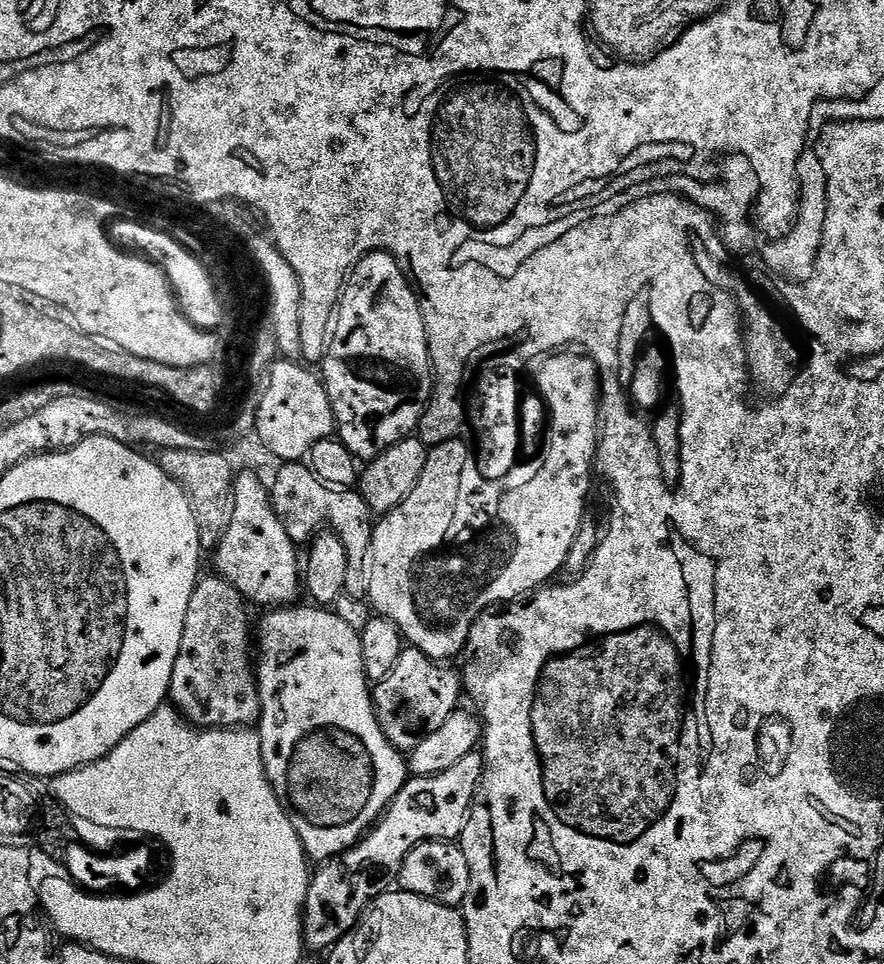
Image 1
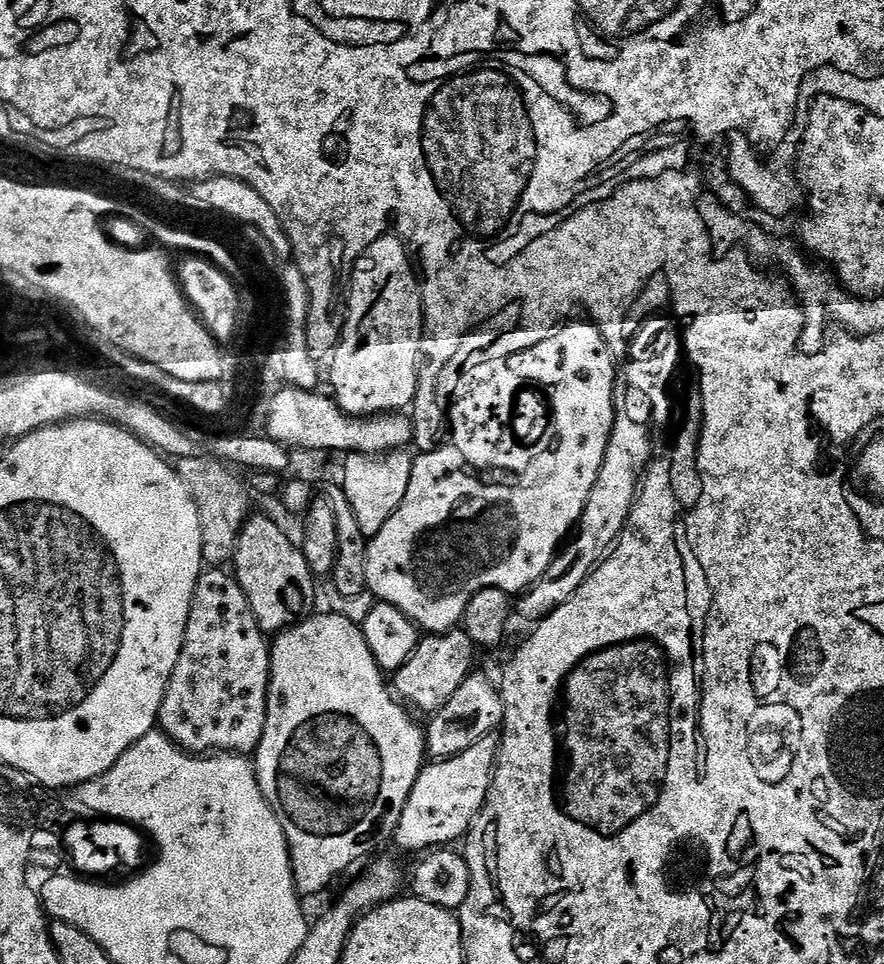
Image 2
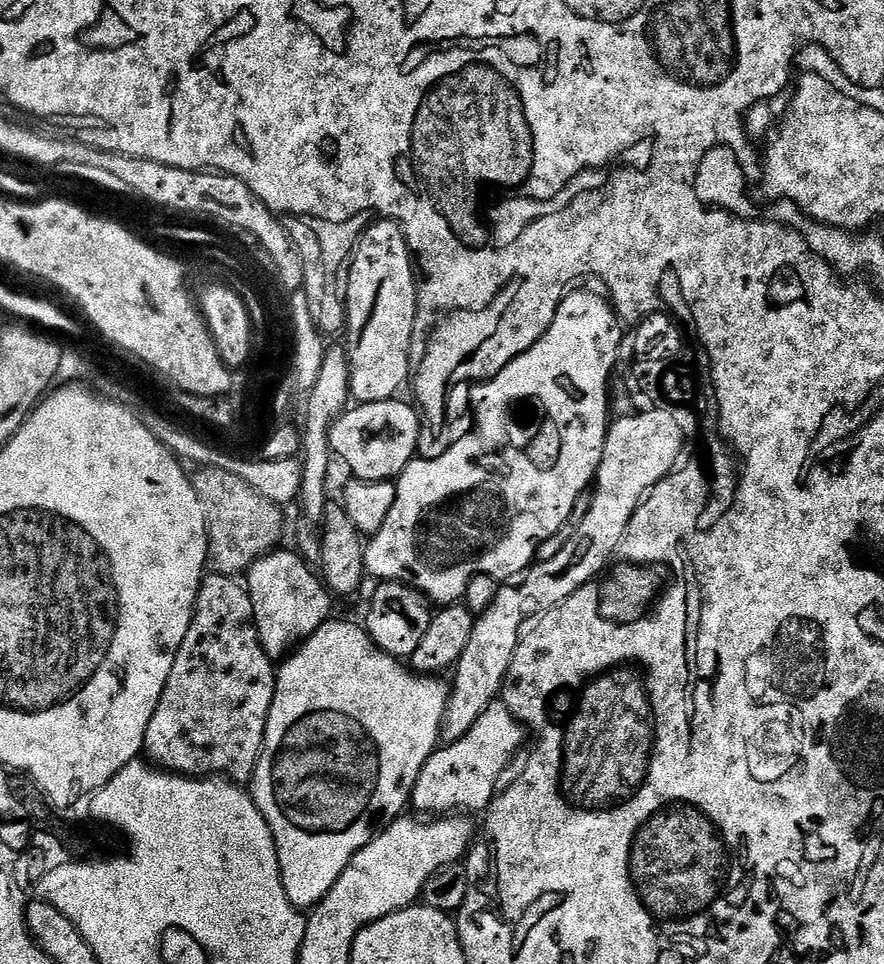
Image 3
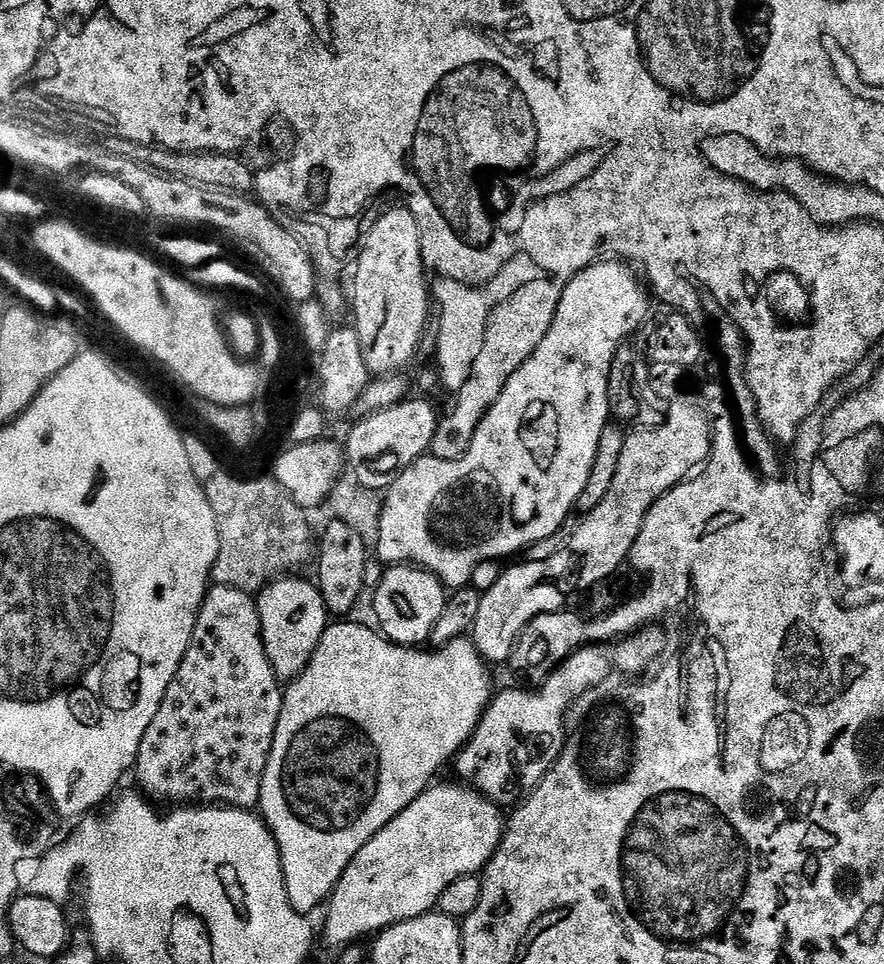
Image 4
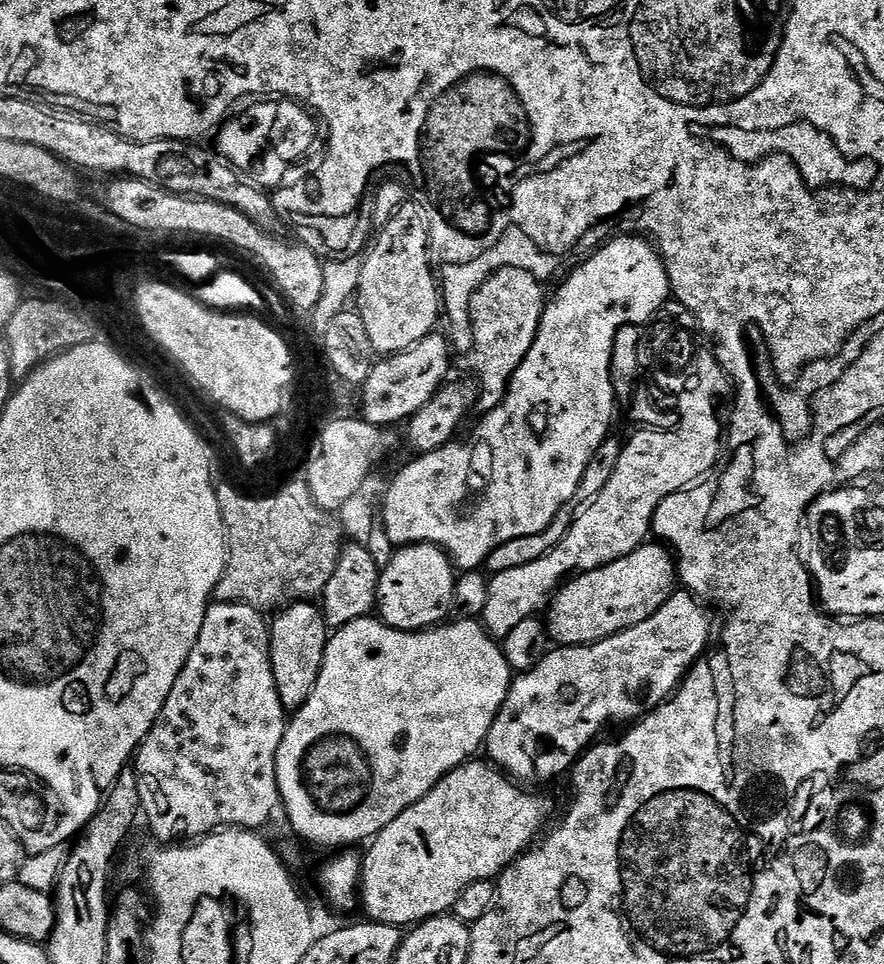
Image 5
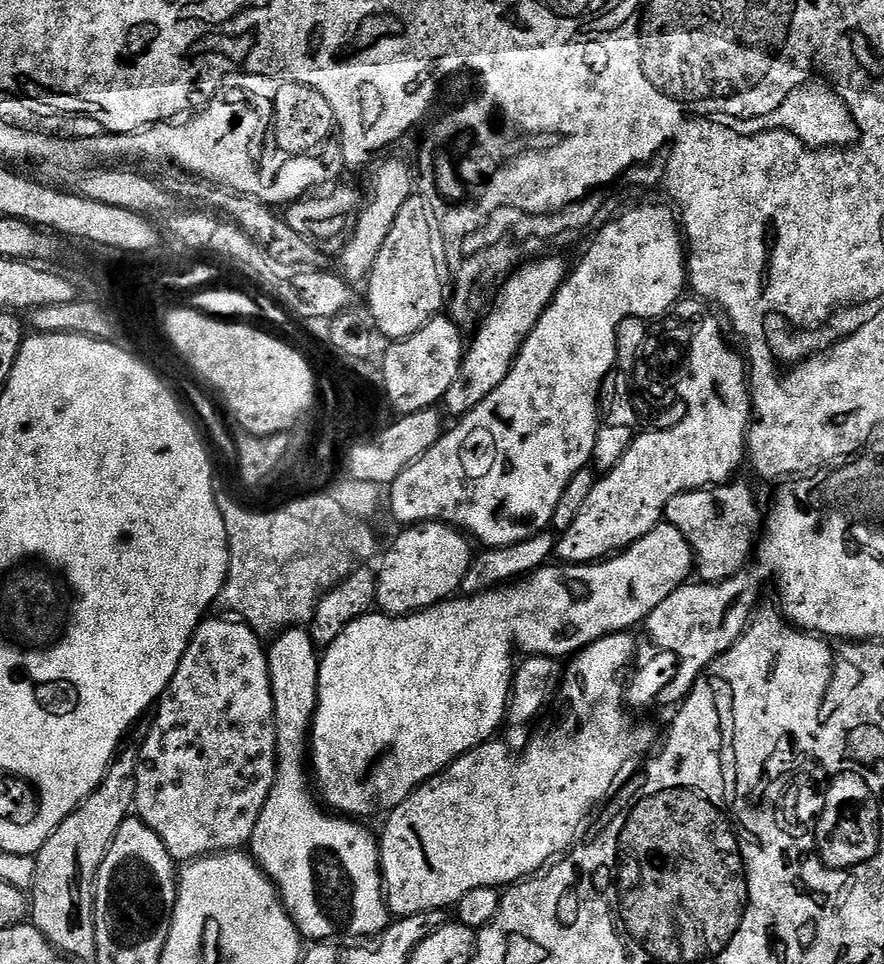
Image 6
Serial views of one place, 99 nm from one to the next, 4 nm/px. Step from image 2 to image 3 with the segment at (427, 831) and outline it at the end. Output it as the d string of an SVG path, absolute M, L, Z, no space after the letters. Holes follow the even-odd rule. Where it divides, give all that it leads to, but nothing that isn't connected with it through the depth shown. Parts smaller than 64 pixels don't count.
M493 702L461 740L445 743L433 752L428 759L428 767L420 772L416 789L412 792L411 807L413 809L416 807L420 812L432 812L428 814L472 814L468 812L480 811L483 813L496 799L498 789L501 787L500 775L507 770L508 763L515 758L516 751L524 740L524 732L526 733L525 725L512 715L511 709L503 702Z

